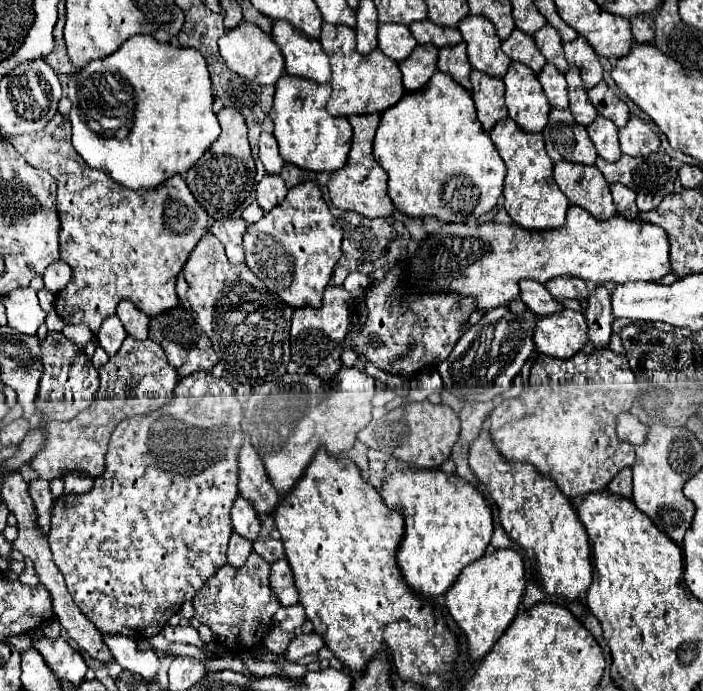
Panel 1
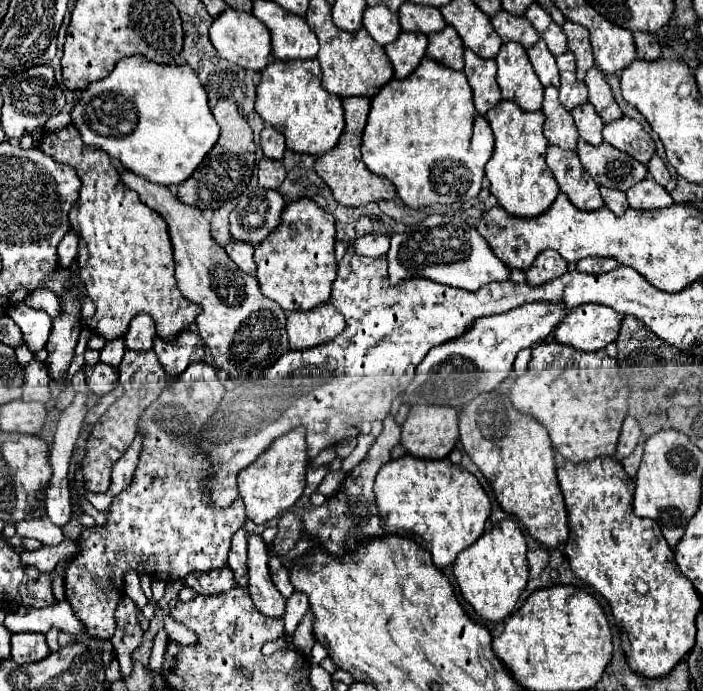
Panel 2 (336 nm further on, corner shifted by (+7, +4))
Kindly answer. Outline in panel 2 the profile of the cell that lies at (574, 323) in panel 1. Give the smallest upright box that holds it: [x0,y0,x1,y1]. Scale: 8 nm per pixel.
[555,304,623,352]

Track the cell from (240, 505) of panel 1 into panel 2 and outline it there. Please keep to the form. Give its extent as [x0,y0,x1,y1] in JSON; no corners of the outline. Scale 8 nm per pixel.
[227,528,247,586]

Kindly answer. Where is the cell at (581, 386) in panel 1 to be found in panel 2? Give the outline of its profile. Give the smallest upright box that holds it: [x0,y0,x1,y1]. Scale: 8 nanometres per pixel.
[509,342,629,464]

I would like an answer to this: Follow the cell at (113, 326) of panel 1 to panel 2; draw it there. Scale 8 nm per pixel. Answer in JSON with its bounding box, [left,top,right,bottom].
[101,338,125,368]

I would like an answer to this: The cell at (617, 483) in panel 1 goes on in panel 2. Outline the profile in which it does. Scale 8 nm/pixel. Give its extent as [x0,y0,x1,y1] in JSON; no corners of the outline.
[621,440,645,478]

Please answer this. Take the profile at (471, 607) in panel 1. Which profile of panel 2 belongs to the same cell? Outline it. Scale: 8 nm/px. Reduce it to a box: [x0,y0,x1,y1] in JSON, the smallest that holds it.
[453,518,527,622]

